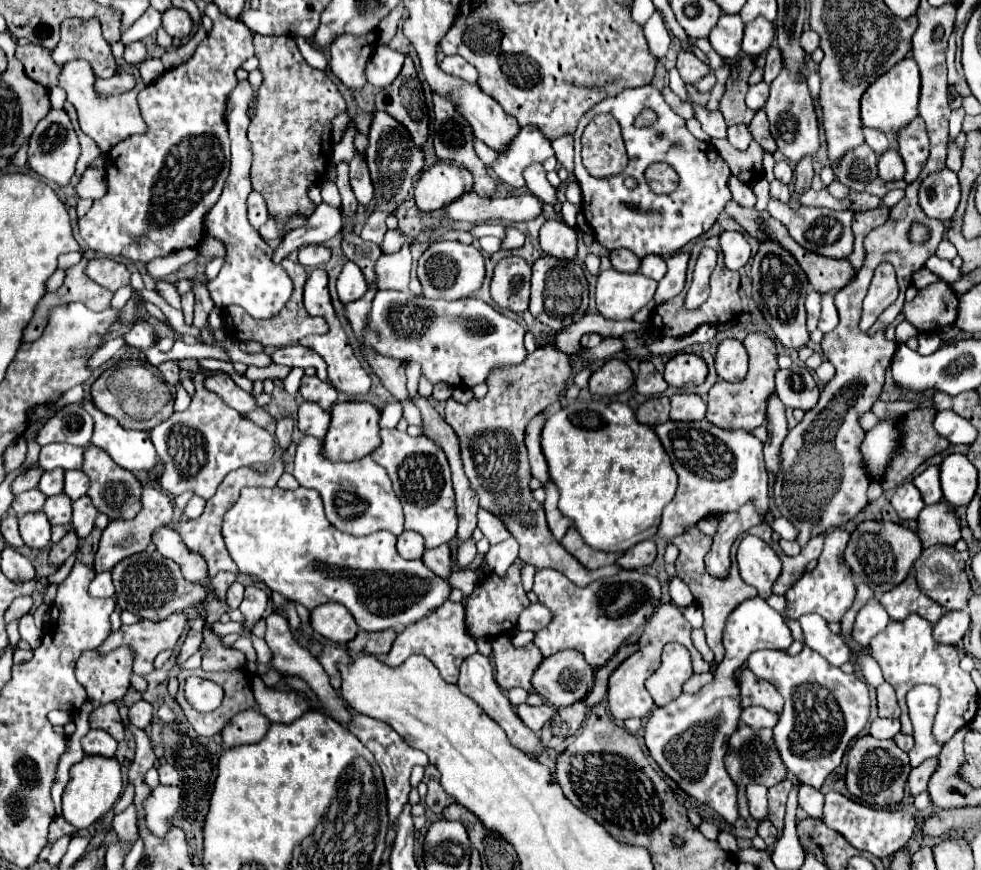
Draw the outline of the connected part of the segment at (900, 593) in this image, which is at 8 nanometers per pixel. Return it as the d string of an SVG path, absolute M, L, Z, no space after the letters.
M909 574L893 590L885 592L881 596L881 604L885 606L891 620L903 620L915 612L915 614L923 616L925 620L929 620L931 624L935 624L943 616L943 608L919 590L913 574Z

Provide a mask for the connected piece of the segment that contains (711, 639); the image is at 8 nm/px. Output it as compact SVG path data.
M689 528L683 536L675 538L673 544L679 548L679 558L677 558L677 576L691 588L693 596L695 596L695 602L701 606L703 610L703 616L705 616L705 624L703 624L703 630L707 638L707 644L711 646L711 650L715 652L715 662L719 664L723 660L723 654L725 654L725 646L723 646L723 630L725 630L725 624L727 624L727 618L731 616L731 610L735 610L735 606L739 606L739 602L745 602L747 598L753 598L755 596L755 588L751 588L749 584L745 584L739 576L738 564L736 561L736 553L741 540L750 534L745 532L741 534L733 543L731 548L731 567L729 569L729 576L725 580L721 578L713 578L707 574L705 570L705 564L703 564L703 558L705 554L709 552L709 536L705 536L703 532L699 532L697 528Z

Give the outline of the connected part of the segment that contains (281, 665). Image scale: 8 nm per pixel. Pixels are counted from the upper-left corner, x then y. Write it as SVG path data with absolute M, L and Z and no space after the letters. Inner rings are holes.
M269 614L265 618L267 622L267 632L265 632L265 642L269 644L271 652L273 652L273 662L271 662L271 668L277 668L281 674L287 674L287 676L301 676L309 686L311 690L319 696L321 704L325 706L327 712L331 712L331 716L335 716L341 724L347 724L351 720L351 712L345 708L345 702L339 698L339 694L331 688L329 684L329 678L327 678L327 672L323 670L323 666L317 662L317 658L309 652L309 650L303 650L291 636L289 632L289 624L287 624L287 618L281 616L281 614Z

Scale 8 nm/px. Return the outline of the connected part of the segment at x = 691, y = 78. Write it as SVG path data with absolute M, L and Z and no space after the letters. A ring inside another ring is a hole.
M681 50L679 52L679 56L677 56L677 70L679 70L683 82L687 82L687 84L693 84L695 80L699 80L699 78L703 78L703 76L707 76L711 72L711 68L705 62L701 62L689 50Z

